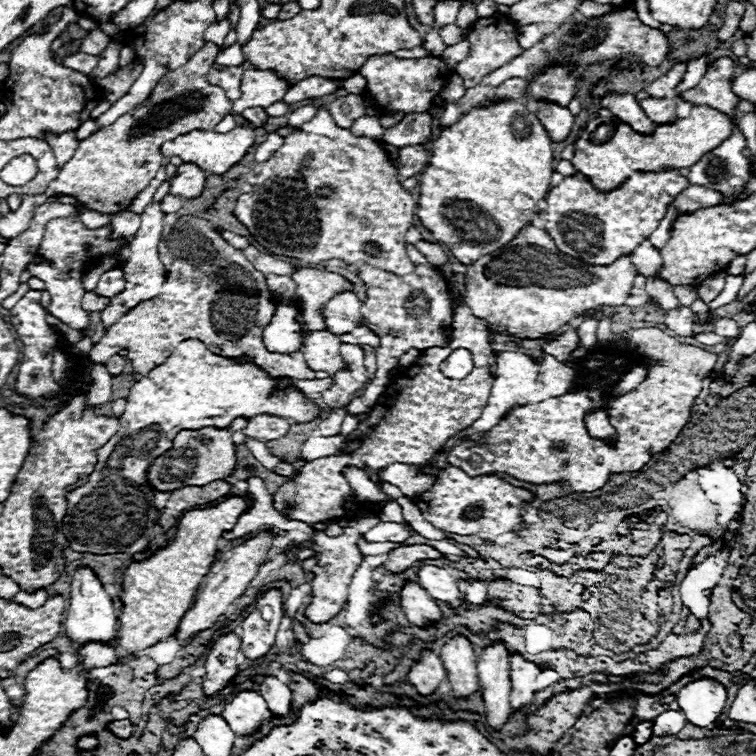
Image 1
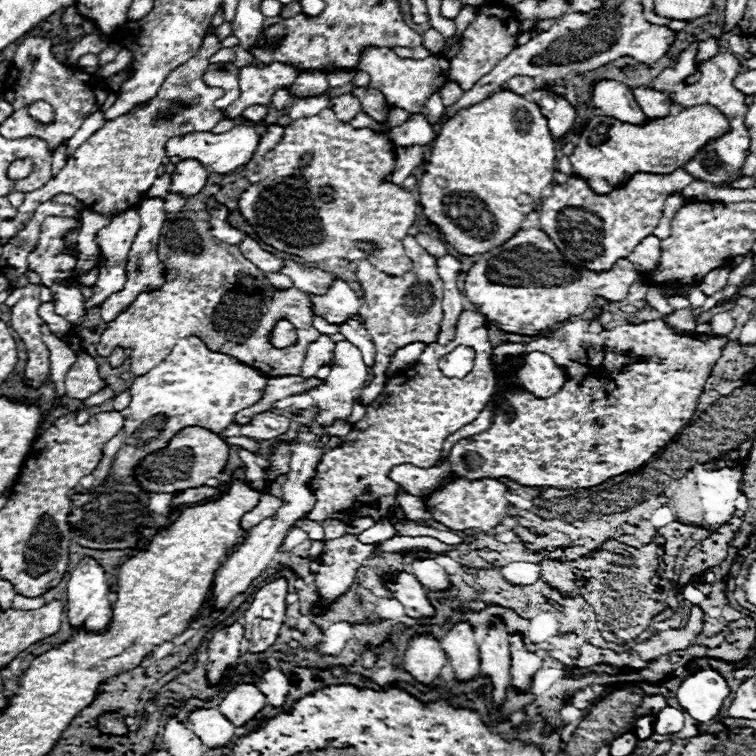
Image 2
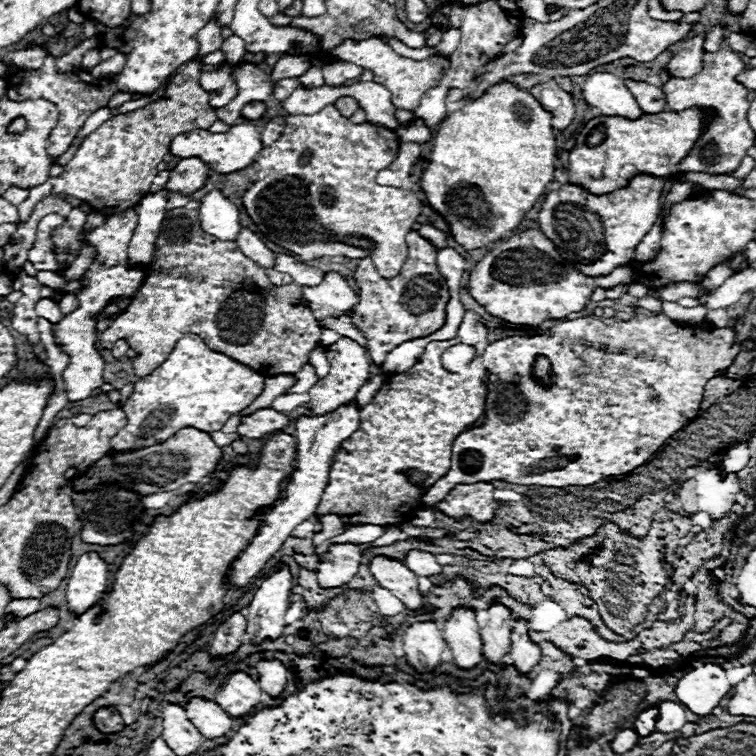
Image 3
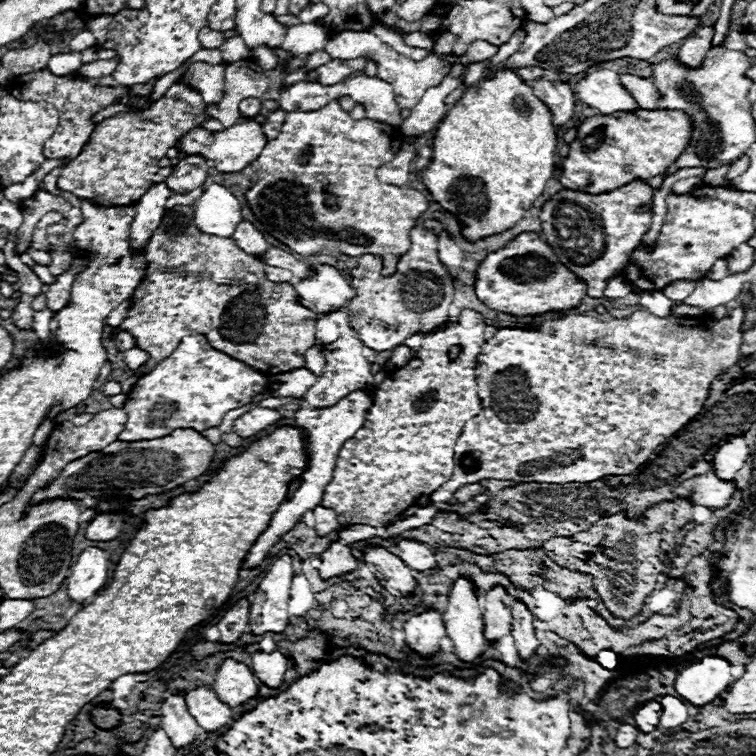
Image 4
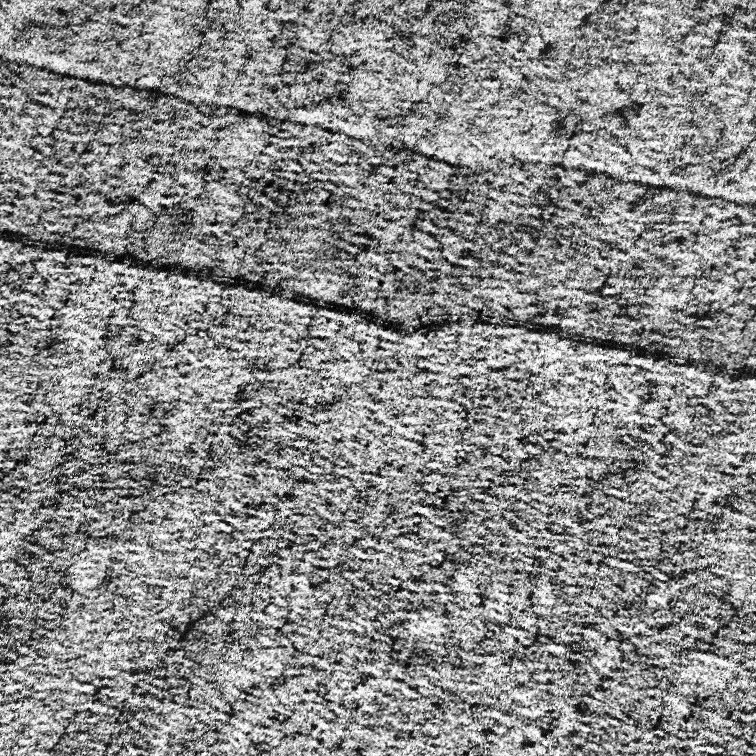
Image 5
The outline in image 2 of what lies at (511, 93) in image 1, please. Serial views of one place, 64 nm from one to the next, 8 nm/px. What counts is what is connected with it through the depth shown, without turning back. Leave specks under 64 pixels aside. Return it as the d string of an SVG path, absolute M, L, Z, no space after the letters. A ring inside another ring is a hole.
M514 76L514 78L510 78L510 80L504 84L504 88L510 88L510 90L516 92L516 94L526 94L526 92L530 92L530 90L536 88L536 82L534 82L534 78Z

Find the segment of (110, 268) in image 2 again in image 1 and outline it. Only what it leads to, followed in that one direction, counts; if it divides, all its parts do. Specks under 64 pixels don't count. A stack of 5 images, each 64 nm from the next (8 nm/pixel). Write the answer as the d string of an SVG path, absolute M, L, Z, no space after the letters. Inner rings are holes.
M118 212L116 216L110 216L110 226L112 226L112 240L122 238L132 240L140 228L140 216L134 212ZM112 268L112 270L108 270L108 272L104 272L102 276L100 276L100 282L98 282L98 286L96 286L96 294L98 296L104 296L104 298L110 298L110 296L114 296L114 294L118 294L118 292L122 292L124 290L124 272L122 272L122 268Z

